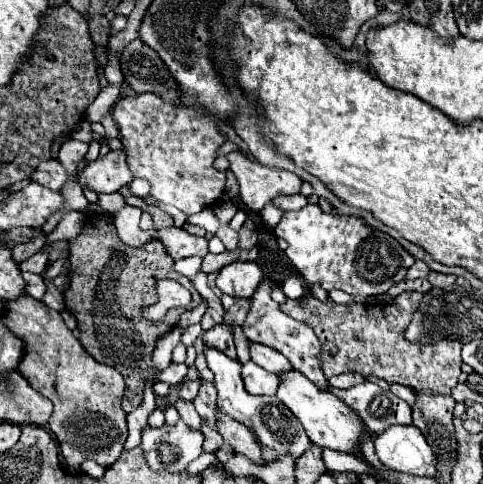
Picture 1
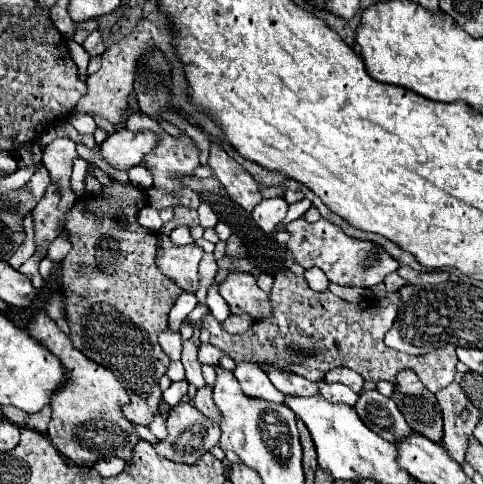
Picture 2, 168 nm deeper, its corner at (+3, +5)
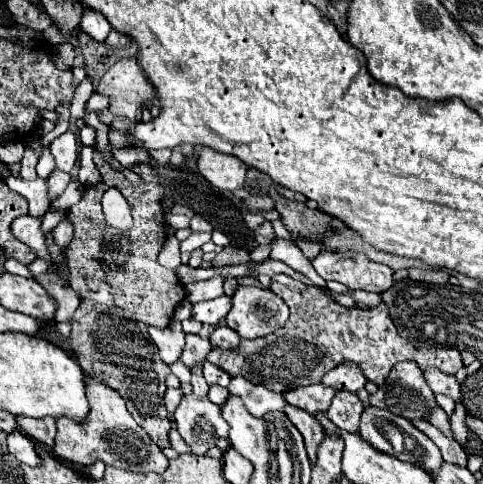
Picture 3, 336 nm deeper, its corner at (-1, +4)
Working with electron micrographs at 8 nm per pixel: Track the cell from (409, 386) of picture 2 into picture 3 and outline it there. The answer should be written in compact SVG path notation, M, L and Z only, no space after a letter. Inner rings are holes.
M413 361L397 363L377 393L369 397L369 405L389 409L405 419L425 419L425 415L437 407L433 391Z

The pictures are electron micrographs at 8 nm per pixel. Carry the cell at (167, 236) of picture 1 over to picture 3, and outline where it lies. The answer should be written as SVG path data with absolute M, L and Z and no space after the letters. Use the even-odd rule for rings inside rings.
M213 277L213 279L209 279L209 281L199 281L199 283L195 283L195 285L185 285L187 299L189 299L191 303L215 299L215 297L223 295L223 281L225 281L225 277Z

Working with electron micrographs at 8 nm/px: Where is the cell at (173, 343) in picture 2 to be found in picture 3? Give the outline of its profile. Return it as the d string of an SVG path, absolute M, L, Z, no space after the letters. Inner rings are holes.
M171 321L165 329L149 327L147 331L149 331L151 341L159 349L161 359L167 365L175 363L181 357L181 351L183 351L183 345L185 345L185 333L183 333L183 327L181 327L179 321Z

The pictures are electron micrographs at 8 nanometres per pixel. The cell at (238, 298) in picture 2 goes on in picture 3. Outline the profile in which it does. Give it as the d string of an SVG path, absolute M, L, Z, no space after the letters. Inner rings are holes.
M237 287L233 295L233 307L227 313L227 325L243 339L257 339L275 333L285 325L289 307L269 289Z

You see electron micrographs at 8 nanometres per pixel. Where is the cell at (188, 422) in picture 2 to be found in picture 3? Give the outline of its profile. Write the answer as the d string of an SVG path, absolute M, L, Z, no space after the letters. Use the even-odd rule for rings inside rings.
M185 395L173 413L175 427L193 449L195 455L205 455L219 437L227 437L229 425L221 417L221 409L207 397Z

